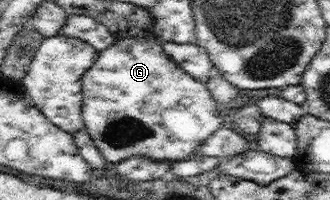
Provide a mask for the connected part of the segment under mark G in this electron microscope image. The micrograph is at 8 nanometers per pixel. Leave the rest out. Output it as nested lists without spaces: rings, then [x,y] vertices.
[[[154,34],[145,37],[128,38],[116,36],[114,42],[112,42],[108,48],[99,51],[98,58],[94,61],[94,64],[92,64],[87,72],[84,72],[81,91],[83,96],[81,115],[86,132],[91,136],[91,139],[98,147],[101,155],[111,166],[134,155],[145,156],[152,160],[167,160],[171,162],[184,160],[186,156],[194,156],[196,155],[198,147],[204,144],[204,141],[208,140],[208,138],[220,128],[220,124],[222,124],[223,121],[222,111],[218,107],[217,102],[212,98],[211,92],[206,88],[206,83],[196,80],[196,78],[184,72],[184,69],[180,68],[180,66],[164,52],[162,41]]]

